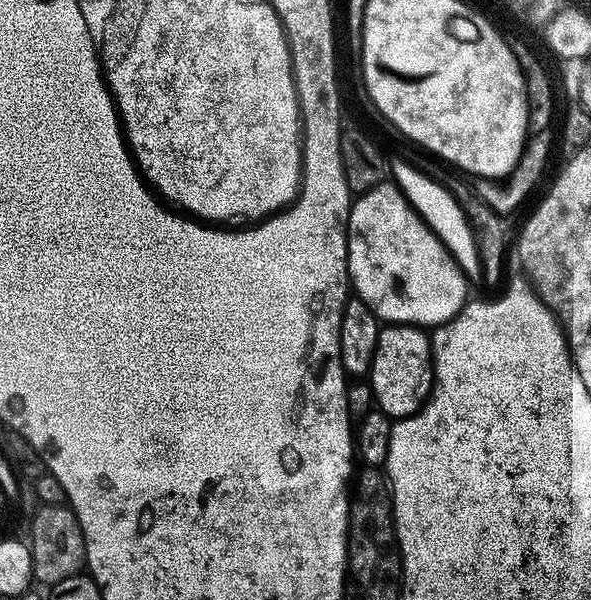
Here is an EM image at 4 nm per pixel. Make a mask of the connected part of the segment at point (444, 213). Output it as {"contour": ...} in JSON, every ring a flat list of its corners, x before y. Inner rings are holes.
{"contour":[[403,160,391,166,391,176,394,183,409,200,409,204,423,217,424,222,434,234,443,242,444,246,455,258,466,279,475,284,482,279,481,261,478,258,473,231,470,229,469,220,462,212,457,200,448,190,448,187,435,182,427,175,419,172]]}

